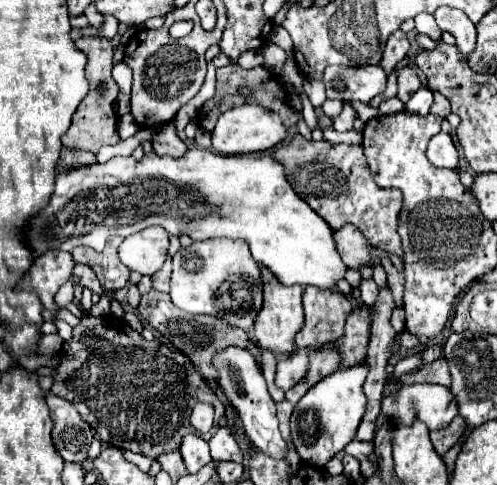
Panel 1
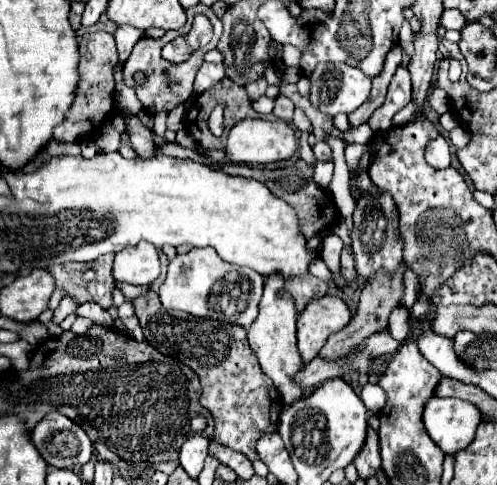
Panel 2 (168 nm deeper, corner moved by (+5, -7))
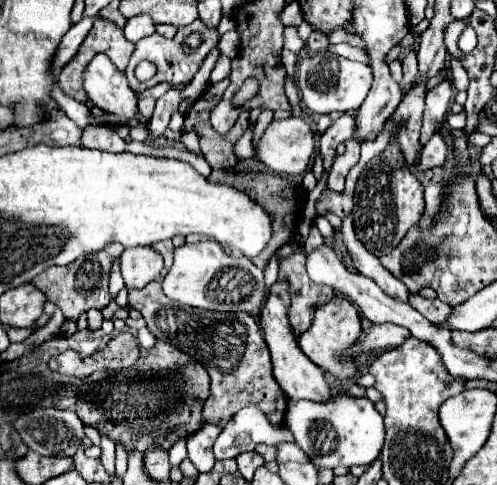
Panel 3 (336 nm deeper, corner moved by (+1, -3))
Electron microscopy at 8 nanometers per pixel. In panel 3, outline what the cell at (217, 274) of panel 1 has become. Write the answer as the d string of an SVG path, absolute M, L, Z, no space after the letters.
M199 241L175 249L175 261L163 279L163 293L189 307L223 311L223 313L255 313L265 299L263 271L257 269L249 259L235 259L227 255L217 243Z

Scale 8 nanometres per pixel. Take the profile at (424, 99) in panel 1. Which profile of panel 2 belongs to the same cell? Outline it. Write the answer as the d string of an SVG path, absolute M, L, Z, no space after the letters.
M433 89L429 101L431 101L431 107L433 107L439 115L443 115L445 111L449 111L451 108L449 95L445 95L445 91L441 91L441 89Z

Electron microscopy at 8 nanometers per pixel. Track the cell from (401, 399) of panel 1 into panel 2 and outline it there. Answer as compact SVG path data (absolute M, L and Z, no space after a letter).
M433 397L425 405L425 429L445 455L455 455L469 447L481 423L481 411L461 399Z

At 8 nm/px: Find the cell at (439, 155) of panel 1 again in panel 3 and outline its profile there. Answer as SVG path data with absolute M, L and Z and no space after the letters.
M441 133L433 135L429 143L425 143L425 149L421 151L421 159L425 161L425 167L441 167L447 159L449 145Z

